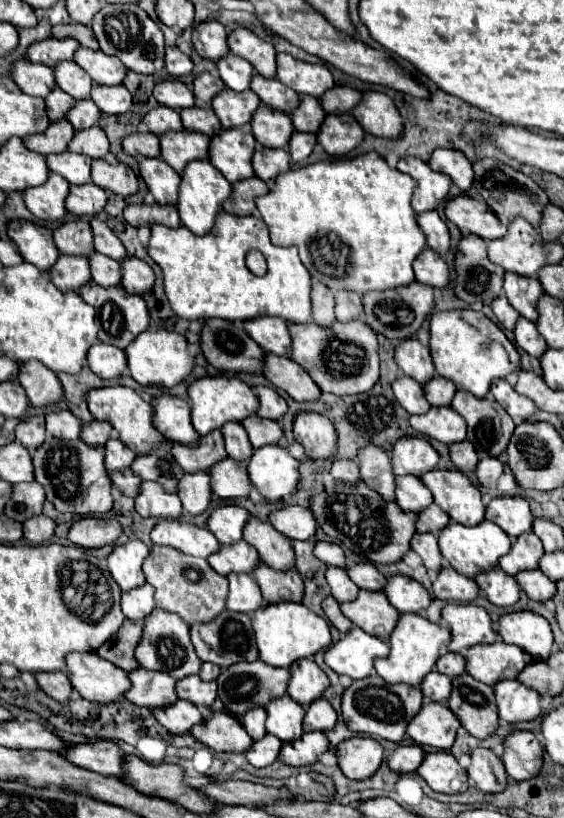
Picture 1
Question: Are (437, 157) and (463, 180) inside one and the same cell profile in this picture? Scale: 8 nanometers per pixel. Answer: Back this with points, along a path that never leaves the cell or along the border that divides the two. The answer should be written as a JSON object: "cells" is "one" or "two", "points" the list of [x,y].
{"cells":"one","points":[[450,166]]}

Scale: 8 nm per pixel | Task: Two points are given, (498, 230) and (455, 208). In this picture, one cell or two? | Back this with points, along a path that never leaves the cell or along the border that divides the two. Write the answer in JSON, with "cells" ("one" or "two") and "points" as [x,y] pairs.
{"cells":"one","points":[[462,204]]}

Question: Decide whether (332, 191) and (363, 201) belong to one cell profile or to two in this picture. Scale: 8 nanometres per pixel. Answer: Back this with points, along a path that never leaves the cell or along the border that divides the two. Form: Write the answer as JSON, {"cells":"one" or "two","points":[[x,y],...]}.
{"cells":"one","points":[[342,189]]}

